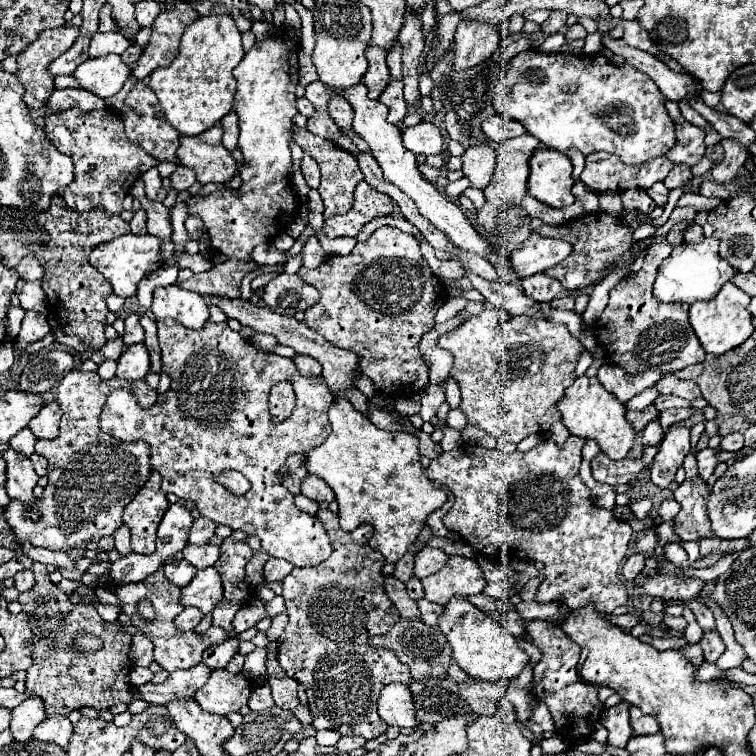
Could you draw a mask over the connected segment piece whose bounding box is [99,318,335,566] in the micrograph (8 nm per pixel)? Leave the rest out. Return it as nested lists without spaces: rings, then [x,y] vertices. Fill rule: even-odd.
[[[173,318],[157,320],[159,344],[161,344],[161,360],[163,372],[171,378],[171,388],[165,394],[163,406],[142,408],[136,396],[126,389],[117,389],[107,398],[101,412],[101,430],[111,434],[117,440],[137,442],[143,440],[151,448],[151,466],[163,478],[163,492],[173,492],[175,496],[189,500],[201,512],[201,516],[225,524],[233,530],[241,530],[247,536],[257,536],[261,540],[261,550],[269,556],[283,558],[293,566],[317,566],[331,554],[331,540],[323,528],[323,524],[301,512],[293,504],[293,496],[287,488],[281,486],[277,470],[285,464],[289,454],[305,454],[315,448],[329,436],[329,420],[327,410],[333,404],[335,396],[329,392],[323,376],[301,376],[291,358],[281,358],[273,352],[261,352],[251,346],[247,340],[233,332],[227,324],[205,322],[199,330],[189,330]],[[279,380],[291,380],[295,390],[295,410],[283,422],[273,422],[267,406],[269,390]],[[225,470],[237,470],[251,482],[251,490],[245,496],[231,494],[221,482],[217,482],[217,474]]]

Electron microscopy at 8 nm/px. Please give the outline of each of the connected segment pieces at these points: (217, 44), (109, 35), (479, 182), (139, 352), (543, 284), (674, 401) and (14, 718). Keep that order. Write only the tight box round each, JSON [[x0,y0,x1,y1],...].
[[149,14,243,136],[89,32,131,58],[463,140,495,188],[117,344,149,382],[521,274,561,302],[653,396,691,412],[11,696,45,742]]

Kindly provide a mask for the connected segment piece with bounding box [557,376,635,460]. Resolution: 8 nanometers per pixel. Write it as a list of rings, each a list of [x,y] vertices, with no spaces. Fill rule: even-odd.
[[[581,376],[577,378],[565,392],[565,396],[557,402],[557,410],[561,412],[561,422],[573,436],[583,440],[595,440],[599,448],[611,458],[621,460],[633,448],[635,432],[631,424],[625,420],[625,406],[615,398],[615,394],[607,392],[597,378]]]

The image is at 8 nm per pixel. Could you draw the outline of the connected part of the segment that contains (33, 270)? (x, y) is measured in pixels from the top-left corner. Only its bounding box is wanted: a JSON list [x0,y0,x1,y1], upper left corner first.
[17,256,43,282]

